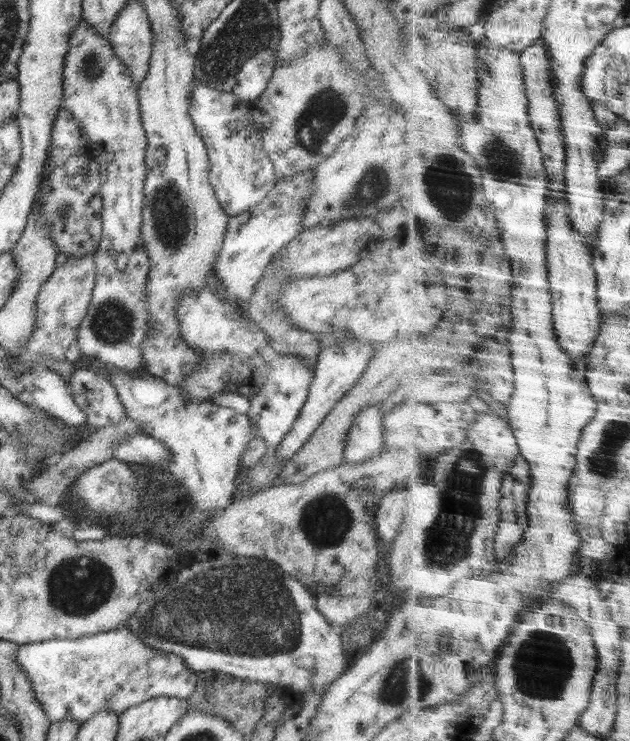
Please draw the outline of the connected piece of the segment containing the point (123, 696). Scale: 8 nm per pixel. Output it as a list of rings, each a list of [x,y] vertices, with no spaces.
[[[126,626],[82,636],[77,640],[54,639],[22,644],[16,651],[16,661],[22,671],[26,671],[26,678],[30,679],[34,693],[52,723],[70,717],[82,724],[104,709],[121,713],[156,696],[187,699],[195,691],[198,682],[198,672],[186,667],[182,657],[147,646],[138,634]]]

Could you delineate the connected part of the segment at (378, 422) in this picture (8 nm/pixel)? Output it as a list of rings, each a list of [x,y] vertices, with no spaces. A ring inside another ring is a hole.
[[[380,403],[364,408],[354,417],[344,447],[344,462],[360,463],[384,450],[383,416]]]

